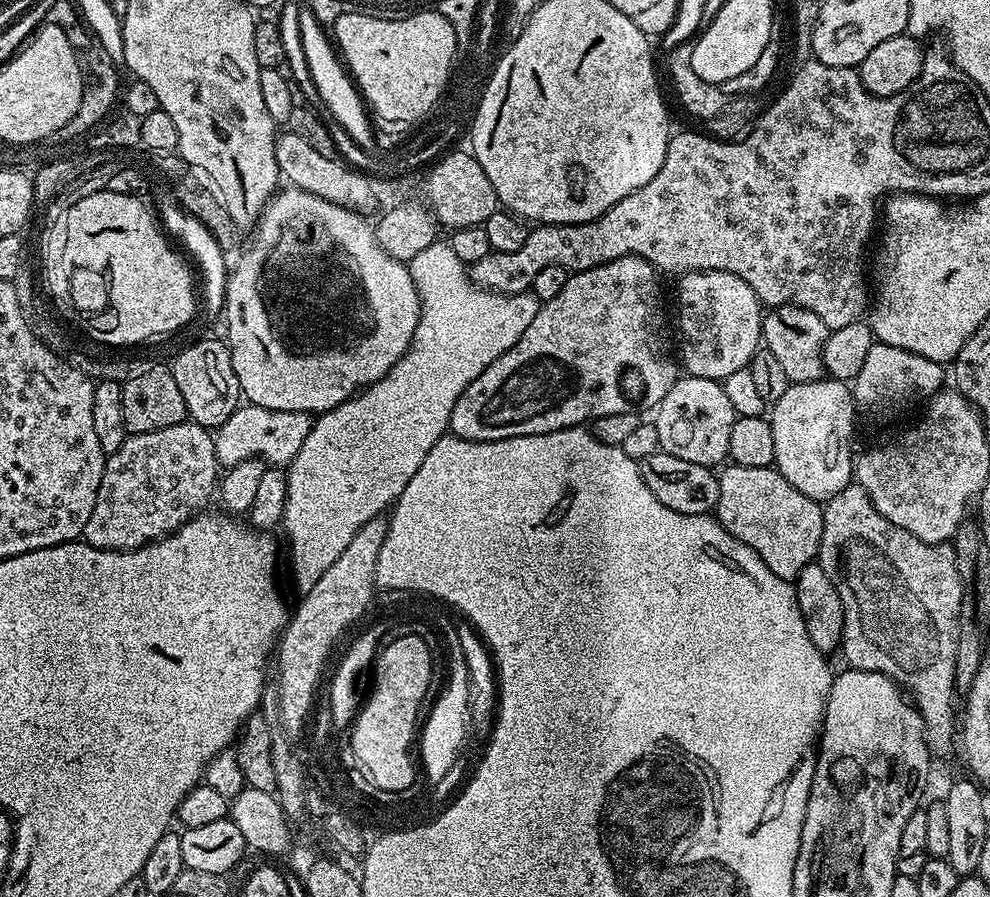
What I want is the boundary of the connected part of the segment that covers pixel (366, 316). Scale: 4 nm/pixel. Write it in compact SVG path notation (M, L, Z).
M291 186L277 191L264 207L264 213L251 229L252 241L243 245L242 251L235 257L234 267L228 273L228 289L224 295L223 319L228 319L227 343L230 345L234 374L238 374L238 382L243 399L249 405L265 407L266 410L294 410L319 414L331 410L328 405L328 280L340 280L340 404L346 402L357 392L363 392L369 384L378 382L390 369L402 359L406 350L412 345L416 327L420 318L420 294L409 272L409 265L396 260L380 244L376 237L375 227L363 215L349 207L336 205L326 198L318 198L318 194L310 194L301 188Z

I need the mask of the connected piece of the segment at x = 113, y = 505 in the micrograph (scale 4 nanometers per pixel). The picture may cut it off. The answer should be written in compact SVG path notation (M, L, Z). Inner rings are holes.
M185 422L175 424L174 426L166 426L162 430L154 430L153 432L133 432L128 434L122 442L118 450L109 455L104 461L104 469L102 470L102 482L98 486L98 498L95 499L94 508L91 510L89 521L83 527L81 539L88 545L94 546L96 549L114 549L116 551L128 551L134 548L140 548L144 544L152 543L160 540L164 536L172 535L193 516L197 516L209 504L208 499L213 499L214 493L218 488L218 463L216 458L216 441L213 433L207 428L203 428L201 424L193 424Z

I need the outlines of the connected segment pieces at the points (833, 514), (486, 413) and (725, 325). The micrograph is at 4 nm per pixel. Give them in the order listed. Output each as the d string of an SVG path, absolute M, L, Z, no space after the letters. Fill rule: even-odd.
M855 482L847 484L842 490L838 490L838 494L834 494L834 498L830 498L823 505L823 509L824 529L822 530L818 562L822 566L822 570L826 570L826 574L830 574L830 578L842 598L842 606L844 607L842 653L844 652L845 658L848 659L847 667L861 668L867 672L881 672L895 680L910 697L912 703L916 705L916 709L920 711L920 717L924 720L924 733L929 749L937 757L944 756L951 750L952 744L954 748L954 737L958 732L958 712L957 709L956 712L952 709L952 699L957 699L958 696L956 690L956 639L960 633L960 607L966 596L964 592L965 581L961 580L958 574L955 547L948 542L927 544L918 538L914 538L914 534L902 530L902 526L894 526L894 522L890 522L886 518L882 518L882 514L878 514L874 502L870 502L866 490Z
M631 254L618 258L614 262L595 264L590 270L571 273L566 286L562 286L562 290L558 290L558 294L554 294L554 298L541 303L538 314L526 328L526 332L518 338L516 344L506 350L506 354L502 354L497 360L490 362L490 366L486 366L486 370L482 370L482 374L478 374L478 378L474 378L474 382L470 382L470 386L466 386L466 390L460 395L458 402L454 402L454 410L450 414L448 423L451 435L460 436L464 440L505 440L515 436L550 434L563 428L579 428L606 414L643 413L644 408L652 410L659 406L662 398L666 398L670 386L674 386L674 382L678 378L677 361L674 356L674 361L672 361L672 356L668 353L668 344L664 341L663 336L664 316L660 313L659 278L661 279L658 270L651 262L643 260L641 256Z
M686 272L679 280L676 296L680 299L680 336L684 339L679 356L683 371L689 376L723 382L727 376L734 374L734 370L749 367L754 354L762 347L764 331L764 312L754 290L750 290L750 286L746 286L738 274L729 272Z

